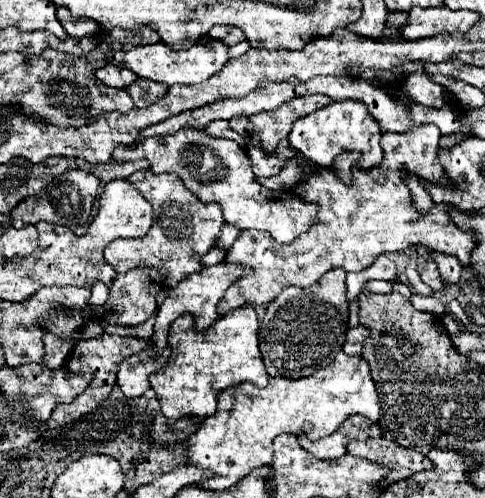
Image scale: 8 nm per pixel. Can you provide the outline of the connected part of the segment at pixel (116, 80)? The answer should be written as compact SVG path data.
M106 64L104 68L96 70L96 76L106 84L106 86L114 86L114 88L128 88L130 84L134 84L138 80L138 76L134 76L134 72L118 68L114 64Z

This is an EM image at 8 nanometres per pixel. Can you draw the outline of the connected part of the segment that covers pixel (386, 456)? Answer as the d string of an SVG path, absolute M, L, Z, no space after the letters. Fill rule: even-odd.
M370 438L370 440L362 440L362 442L350 442L348 454L366 458L374 464L386 464L386 468L390 468L392 482L396 482L400 478L408 478L414 472L432 468L432 462L426 456L422 456L420 452L404 448L386 438Z

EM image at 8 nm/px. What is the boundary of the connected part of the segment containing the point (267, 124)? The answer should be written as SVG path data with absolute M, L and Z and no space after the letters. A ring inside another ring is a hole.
M324 94L300 96L300 98L292 98L290 102L278 106L276 110L248 116L248 120L254 126L254 132L260 136L262 150L274 152L278 142L288 138L294 120L298 120L310 112L316 112L328 104L332 104L332 102Z

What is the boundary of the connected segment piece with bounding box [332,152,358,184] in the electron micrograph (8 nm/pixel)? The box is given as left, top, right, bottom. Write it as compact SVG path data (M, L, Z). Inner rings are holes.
M344 152L342 156L338 156L338 160L332 166L346 184L350 184L350 180L352 180L352 168L356 166L356 160L358 160L358 154Z

